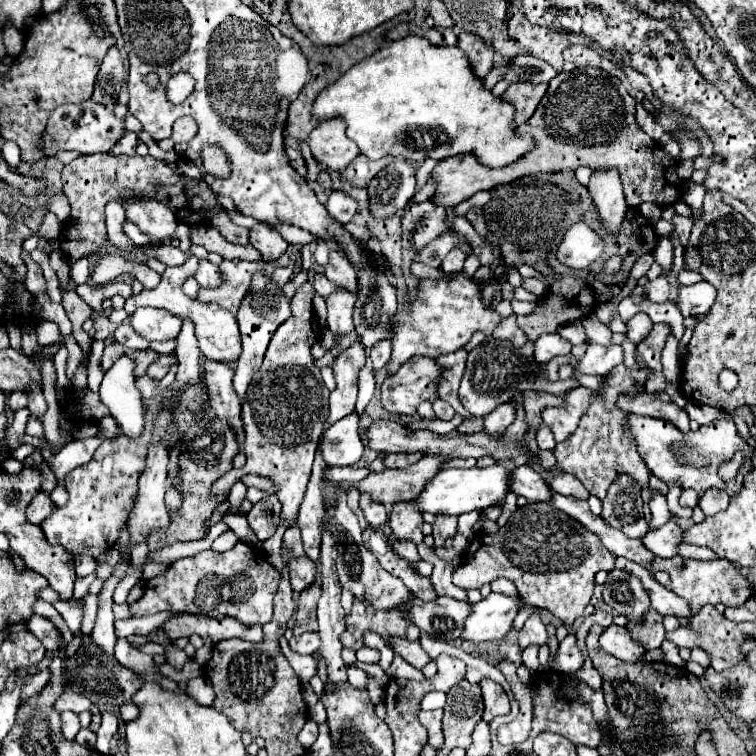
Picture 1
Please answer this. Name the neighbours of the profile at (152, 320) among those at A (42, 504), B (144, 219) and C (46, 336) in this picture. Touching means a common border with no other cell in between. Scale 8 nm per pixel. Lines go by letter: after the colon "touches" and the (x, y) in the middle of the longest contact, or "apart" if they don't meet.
A: apart
B: apart
C: apart

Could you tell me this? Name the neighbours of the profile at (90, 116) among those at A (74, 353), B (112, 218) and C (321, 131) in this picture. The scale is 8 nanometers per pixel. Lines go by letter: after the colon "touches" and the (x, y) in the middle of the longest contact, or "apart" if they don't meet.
A: apart
B: apart
C: apart

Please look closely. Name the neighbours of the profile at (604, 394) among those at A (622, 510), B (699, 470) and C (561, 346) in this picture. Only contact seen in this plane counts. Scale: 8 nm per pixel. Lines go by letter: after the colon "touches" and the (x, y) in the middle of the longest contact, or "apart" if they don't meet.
A: touches (619, 478)
B: touches (635, 446)
C: apart

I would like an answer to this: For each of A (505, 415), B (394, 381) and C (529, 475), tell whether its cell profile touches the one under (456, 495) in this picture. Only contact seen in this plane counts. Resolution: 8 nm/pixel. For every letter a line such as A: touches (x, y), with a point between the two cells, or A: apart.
A: apart
B: apart
C: touches (509, 480)

